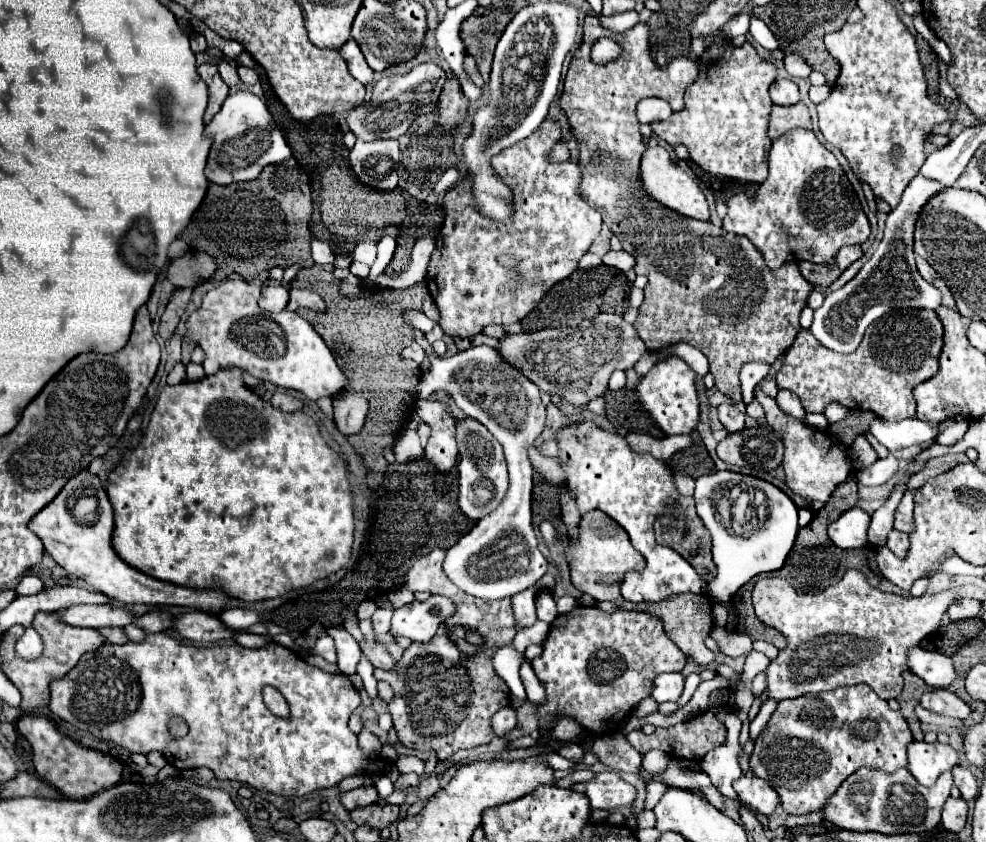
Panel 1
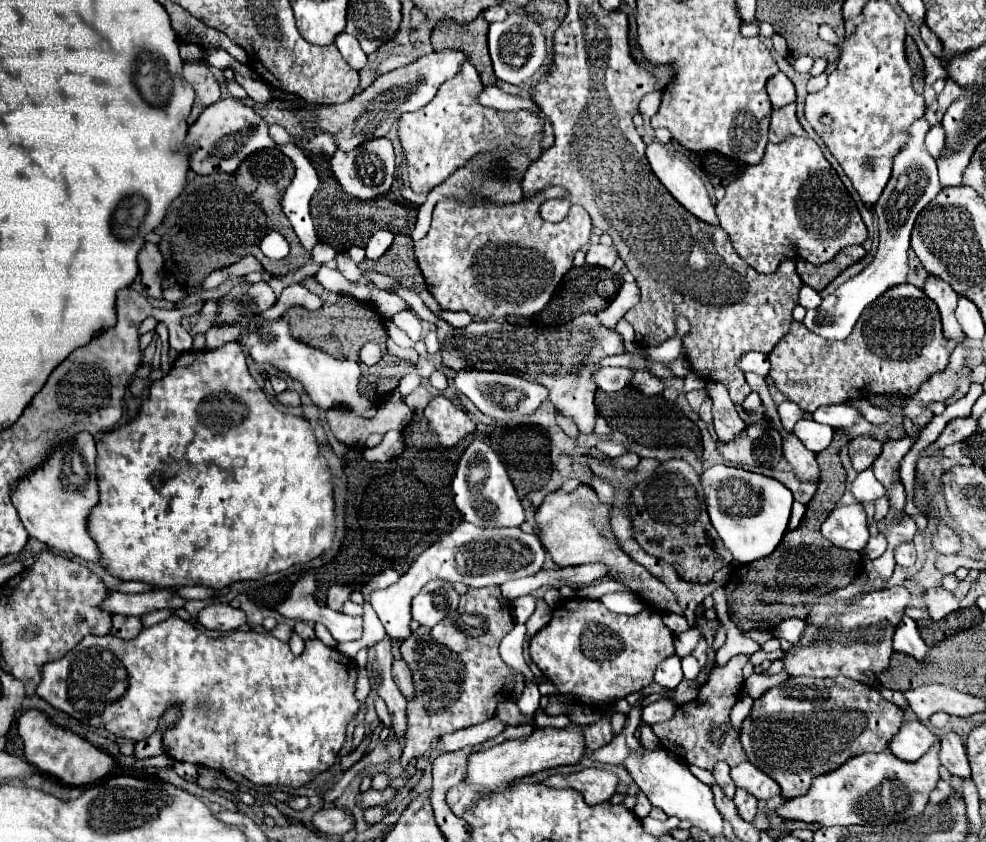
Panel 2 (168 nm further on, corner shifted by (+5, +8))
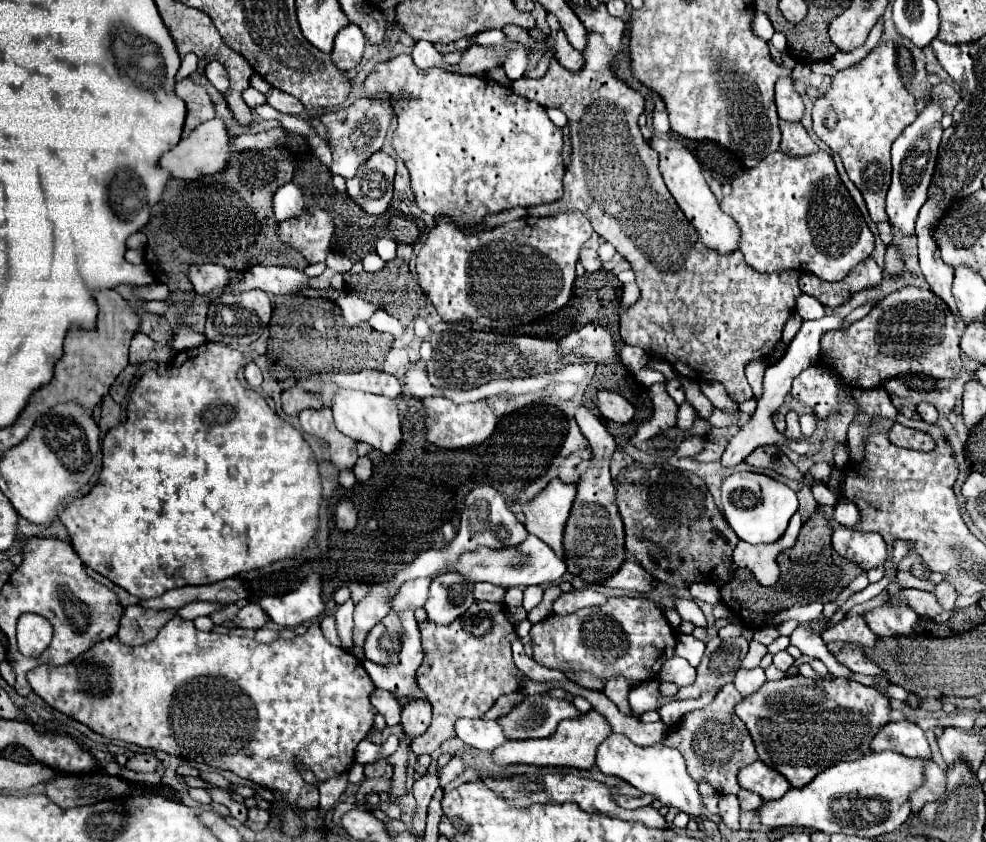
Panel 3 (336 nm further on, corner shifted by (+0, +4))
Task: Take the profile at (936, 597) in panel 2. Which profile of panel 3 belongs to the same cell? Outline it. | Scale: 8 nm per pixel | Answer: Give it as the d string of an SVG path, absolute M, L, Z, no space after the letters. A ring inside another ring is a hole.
M908 588L908 590L902 590L896 598L890 598L890 602L906 602L908 606L912 606L920 616L924 618L936 618L944 612L944 608L940 606L936 594L932 592L924 592L924 590L914 590L914 588Z

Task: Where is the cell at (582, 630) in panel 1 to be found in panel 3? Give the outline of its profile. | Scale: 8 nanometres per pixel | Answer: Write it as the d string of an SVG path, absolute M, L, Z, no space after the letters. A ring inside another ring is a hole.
M628 596L610 598L604 606L582 608L566 616L552 614L546 620L532 626L530 638L534 646L534 660L538 664L560 672L590 672L602 682L606 682L612 676L624 676L630 688L636 688L642 682L656 678L666 660L668 646L670 646L670 654L674 652L676 646L676 632L672 626L668 626L668 620L654 606L654 602L648 598L628 598Z

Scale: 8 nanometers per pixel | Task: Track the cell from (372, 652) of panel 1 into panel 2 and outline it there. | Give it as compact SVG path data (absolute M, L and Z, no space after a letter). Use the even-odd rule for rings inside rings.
M403 660L393 662L393 680L395 680L397 688L401 688L401 692L407 700L413 698L413 680L409 674L409 666Z

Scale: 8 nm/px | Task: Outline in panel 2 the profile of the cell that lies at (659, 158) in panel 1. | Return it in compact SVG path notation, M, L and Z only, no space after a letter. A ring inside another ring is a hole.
M653 140L651 144L647 144L647 160L655 172L655 176L661 180L661 184L671 192L671 196L685 208L689 210L695 218L711 224L711 226L719 226L719 218L715 214L715 208L711 204L711 198L707 194L707 188L703 184L703 180L693 172L693 168L689 164L685 164L677 154L673 154L671 150L667 150L665 144L661 144L659 140Z

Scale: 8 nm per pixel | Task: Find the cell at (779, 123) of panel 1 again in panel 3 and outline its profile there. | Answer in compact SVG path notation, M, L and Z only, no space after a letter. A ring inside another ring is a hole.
M780 120L780 130L782 130L782 142L780 142L782 152L790 156L804 156L818 150L818 146L814 144L814 140L808 136L806 128L800 122Z

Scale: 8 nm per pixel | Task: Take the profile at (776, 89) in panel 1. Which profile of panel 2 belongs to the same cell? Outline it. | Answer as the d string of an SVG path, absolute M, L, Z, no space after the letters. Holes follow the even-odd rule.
M779 72L767 80L767 94L771 98L773 108L783 108L783 106L795 102L793 82L783 72Z

